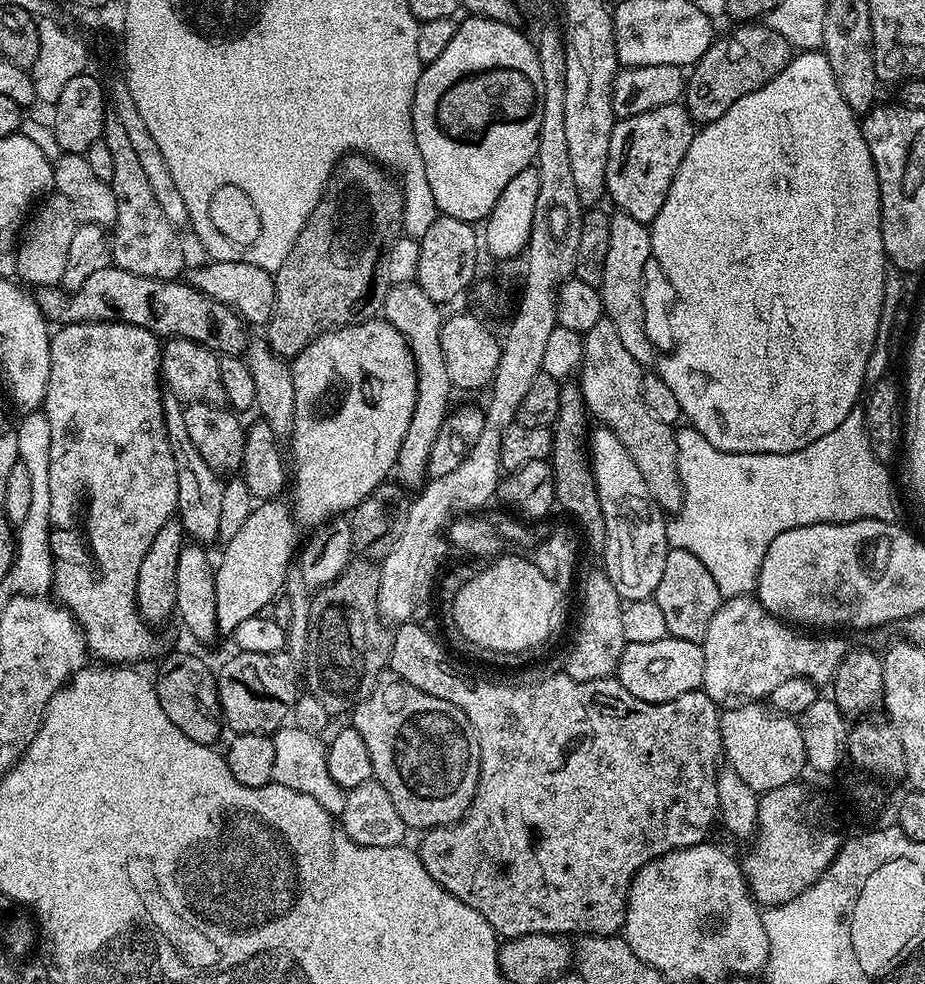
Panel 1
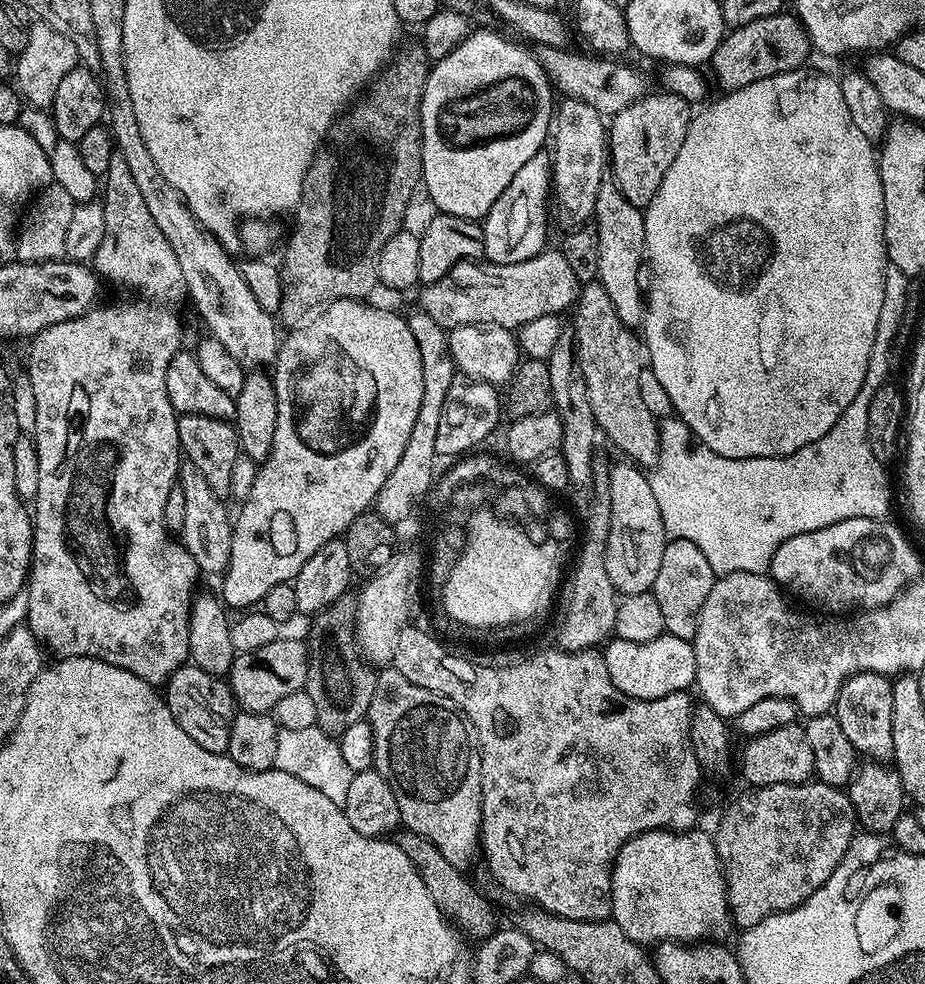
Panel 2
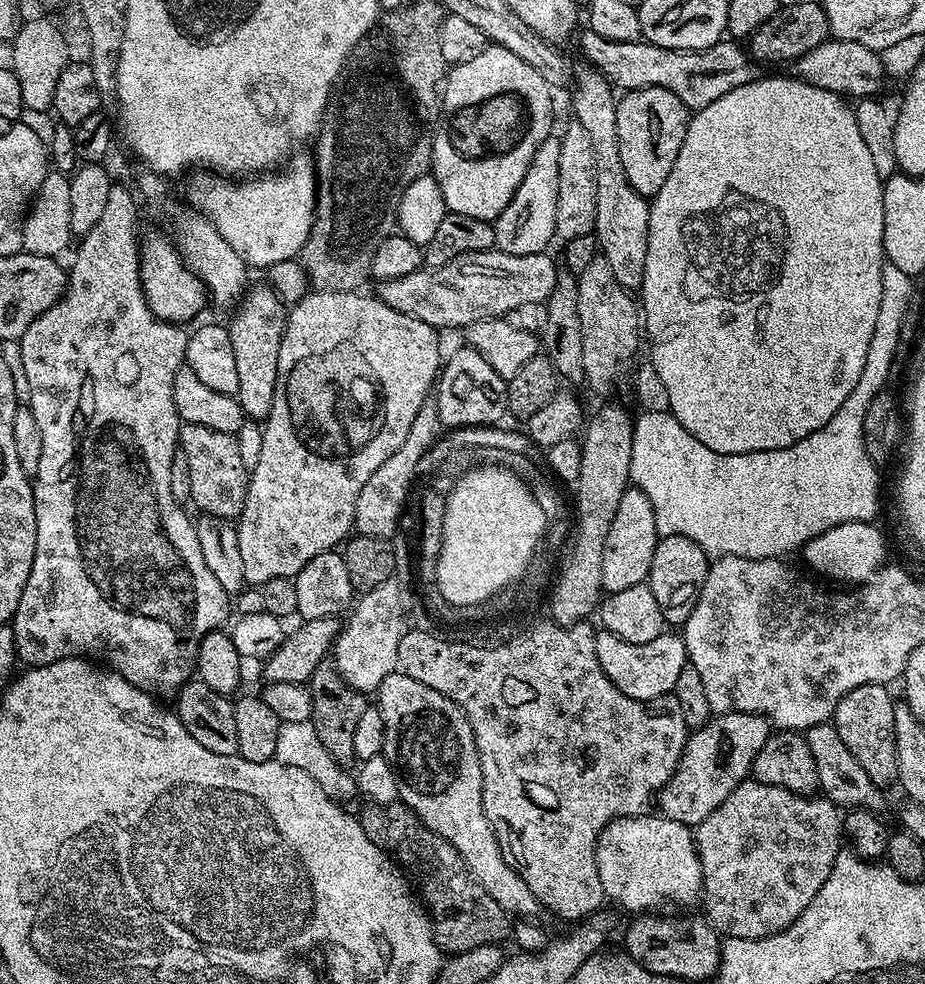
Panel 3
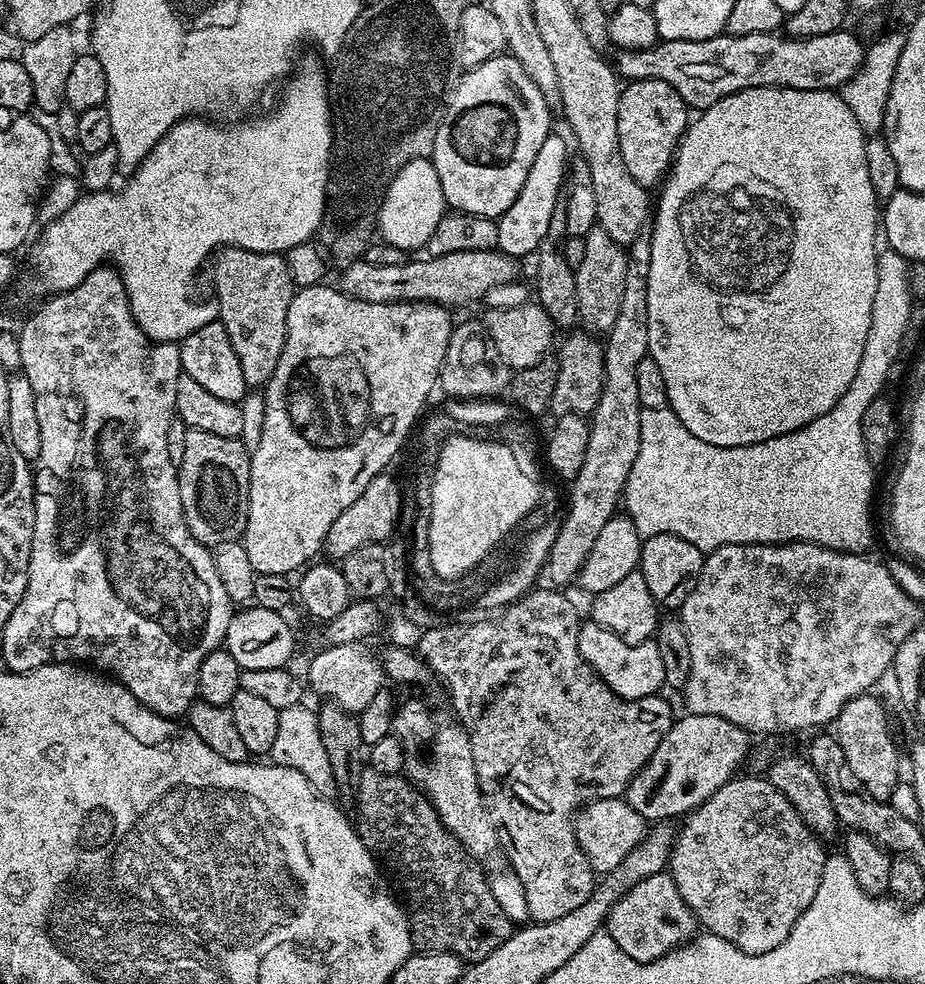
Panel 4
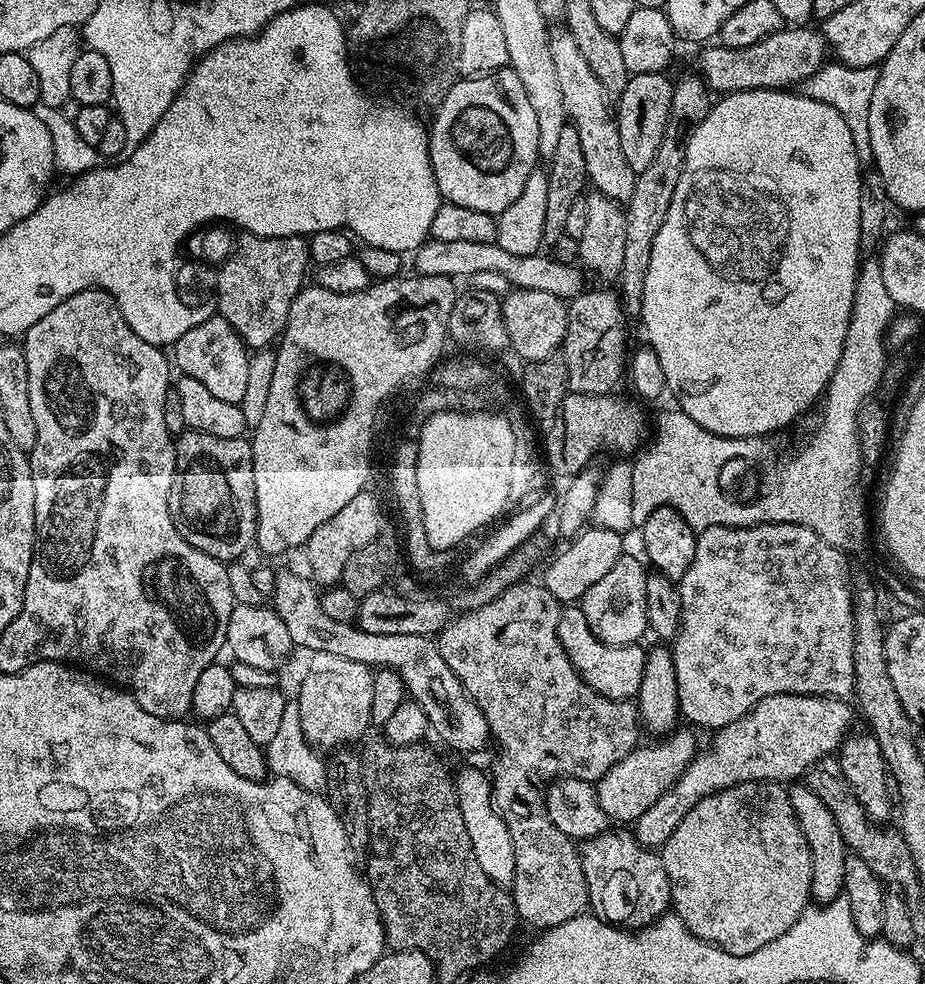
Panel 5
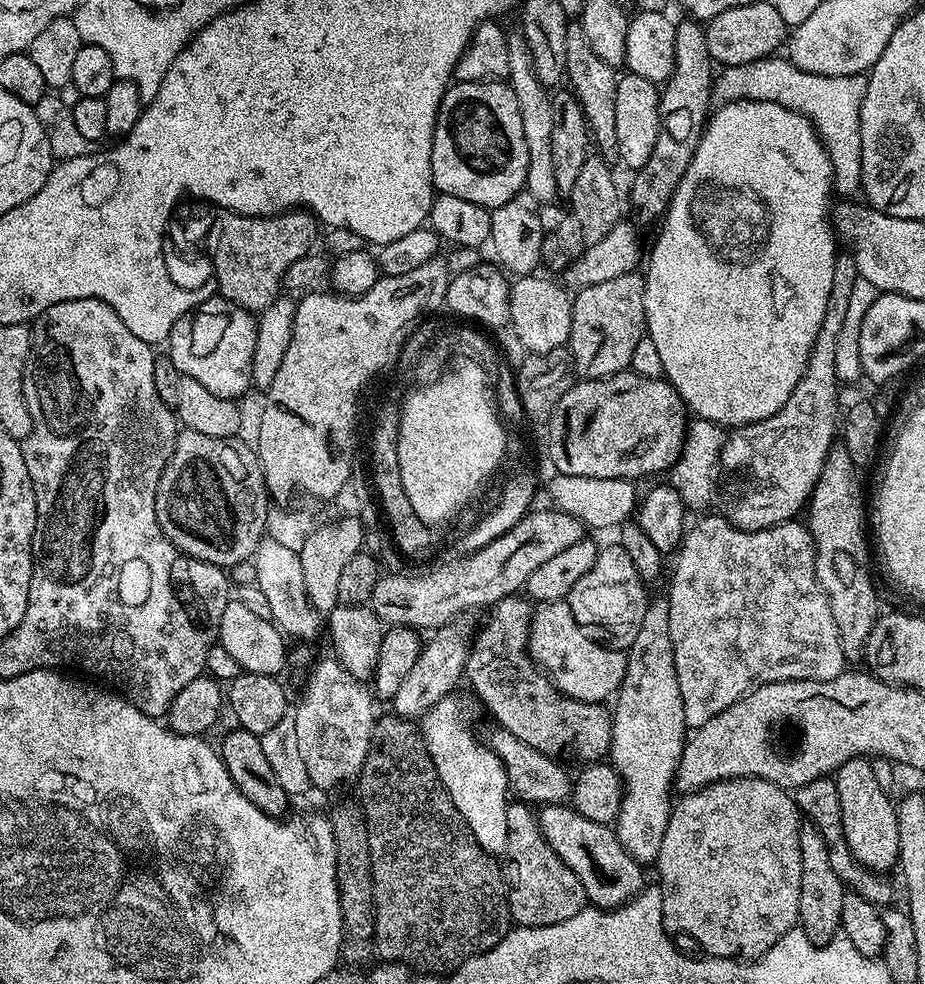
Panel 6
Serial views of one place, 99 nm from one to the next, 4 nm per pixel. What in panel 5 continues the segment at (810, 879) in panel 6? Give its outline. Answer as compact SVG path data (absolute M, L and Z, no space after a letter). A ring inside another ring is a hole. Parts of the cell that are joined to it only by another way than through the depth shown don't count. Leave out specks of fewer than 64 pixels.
M796 782L787 789L790 798L790 806L796 815L798 826L802 830L802 834L806 838L806 846L810 846L810 862L812 863L812 895L811 899L816 904L829 904L831 900L841 899L844 891L844 879L846 878L846 858L850 855L842 834L838 834L838 826L834 822L834 814L830 810L830 806L826 806L826 802L822 802L822 798L818 798L818 794L814 794L814 790L808 788L807 783Z

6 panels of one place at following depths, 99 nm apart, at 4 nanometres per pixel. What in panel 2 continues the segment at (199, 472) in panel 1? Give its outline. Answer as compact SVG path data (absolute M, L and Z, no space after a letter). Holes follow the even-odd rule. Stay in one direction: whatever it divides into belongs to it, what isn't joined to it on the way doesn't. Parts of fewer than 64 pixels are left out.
M184 462L180 465L180 474L178 482L182 486L182 494L186 501L186 515L182 522L182 530L179 532L179 539L182 541L182 547L188 551L194 558L194 562L200 567L201 573L219 577L228 569L230 562L230 546L232 545L232 525L233 517L228 516L224 509L221 497L198 474L198 466Z

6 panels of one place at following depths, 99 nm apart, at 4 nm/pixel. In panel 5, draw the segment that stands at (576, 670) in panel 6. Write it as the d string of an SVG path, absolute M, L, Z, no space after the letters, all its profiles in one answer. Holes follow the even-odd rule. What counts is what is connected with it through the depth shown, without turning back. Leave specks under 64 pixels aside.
M579 606L563 609L558 626L558 638L564 647L566 658L570 658L574 670L578 670L586 686L611 700L631 701L639 693L646 655L645 649L640 649L639 643L615 645L602 642L594 634L594 630L590 630L590 622L586 622L586 614L582 614Z

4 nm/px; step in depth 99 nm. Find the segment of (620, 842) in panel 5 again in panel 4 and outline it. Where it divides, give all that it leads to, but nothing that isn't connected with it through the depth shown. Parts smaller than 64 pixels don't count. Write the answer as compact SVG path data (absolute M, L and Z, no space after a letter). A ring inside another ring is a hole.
M667 871L654 874L637 885L631 893L632 916L613 915L607 921L606 930L620 949L630 958L645 964L662 958L668 952L673 952L681 944L687 944L698 932L696 915L686 906L682 894L678 894L678 886Z

